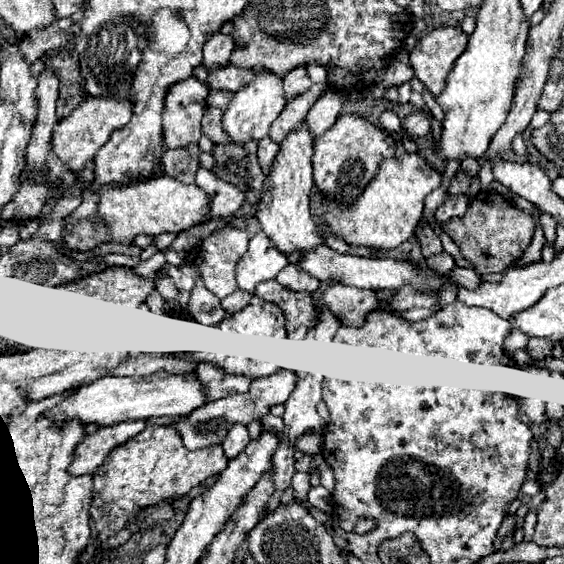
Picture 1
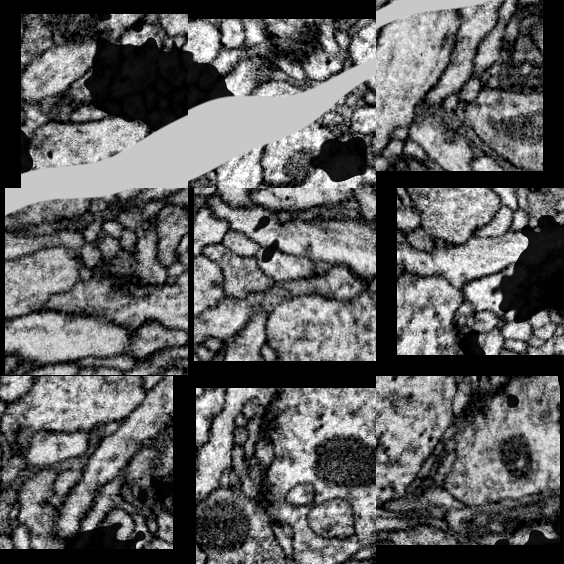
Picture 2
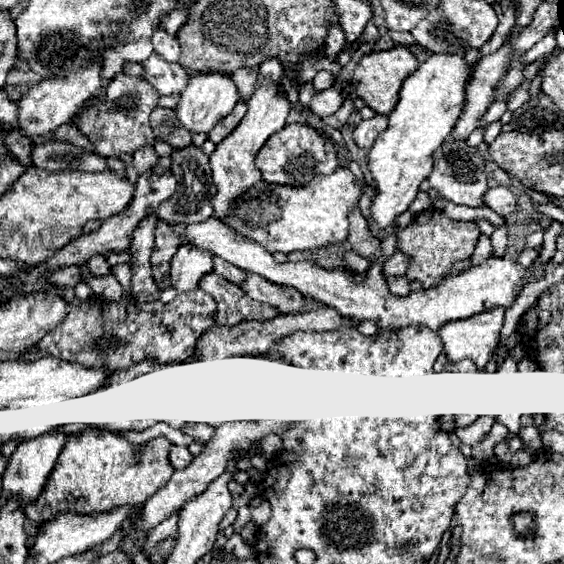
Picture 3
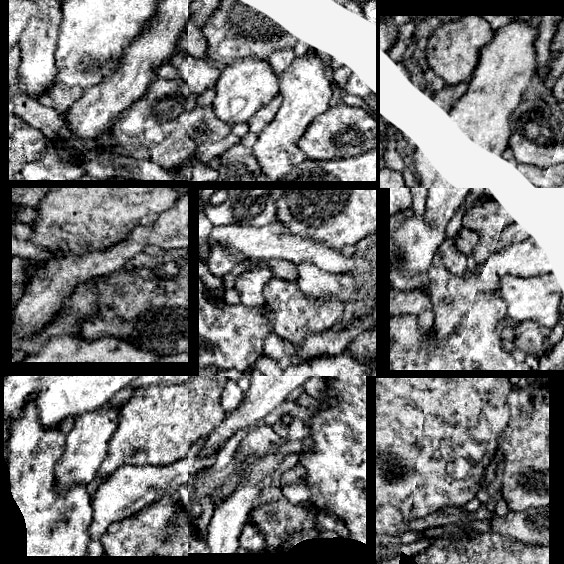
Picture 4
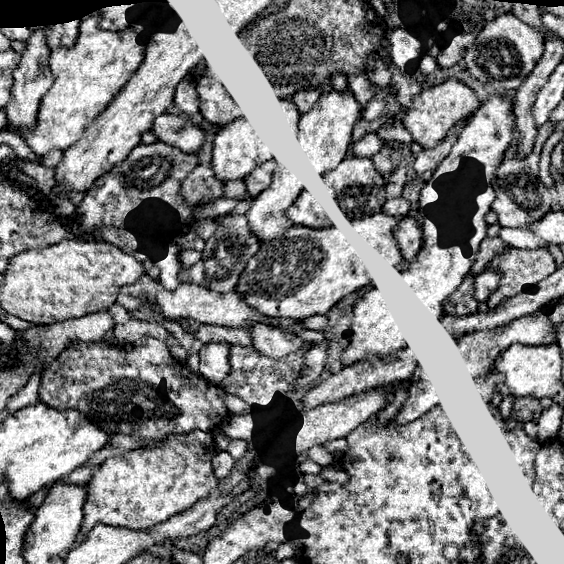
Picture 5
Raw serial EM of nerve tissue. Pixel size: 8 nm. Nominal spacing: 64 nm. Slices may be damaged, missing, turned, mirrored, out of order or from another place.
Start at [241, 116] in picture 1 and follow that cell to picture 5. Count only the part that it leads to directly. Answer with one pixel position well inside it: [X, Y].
[243, 144]

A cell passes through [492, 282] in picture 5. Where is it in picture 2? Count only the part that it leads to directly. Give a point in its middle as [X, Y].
[409, 218]

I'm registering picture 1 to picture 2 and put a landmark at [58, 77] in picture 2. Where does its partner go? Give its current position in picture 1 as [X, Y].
[98, 129]

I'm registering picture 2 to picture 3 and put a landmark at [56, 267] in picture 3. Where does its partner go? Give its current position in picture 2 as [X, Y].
[63, 234]

